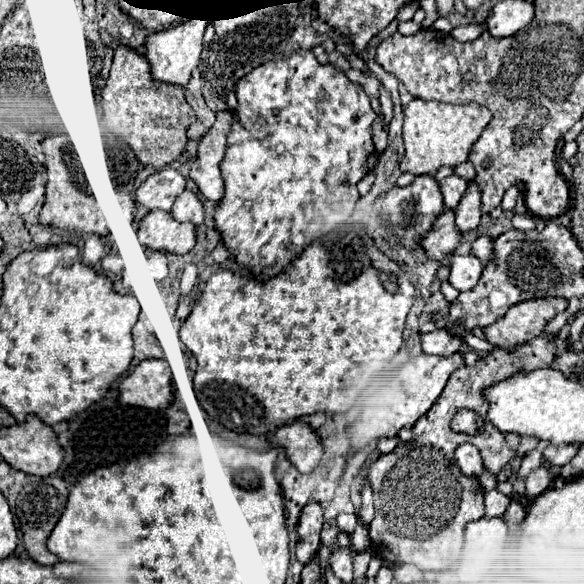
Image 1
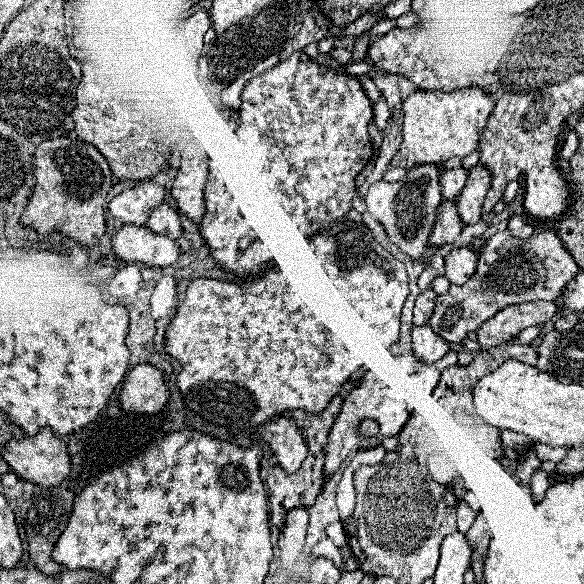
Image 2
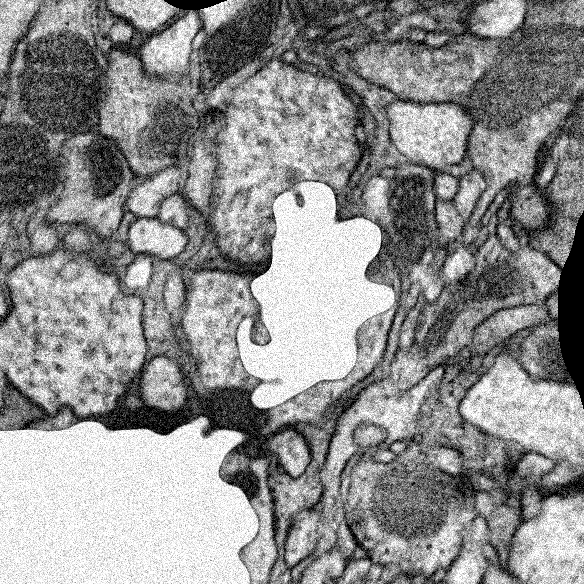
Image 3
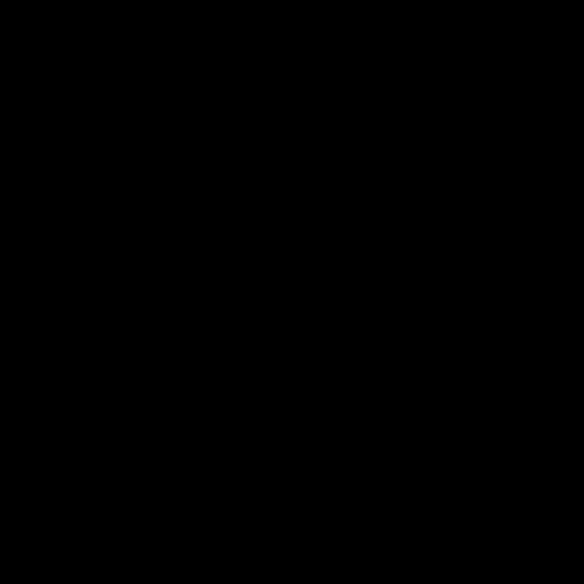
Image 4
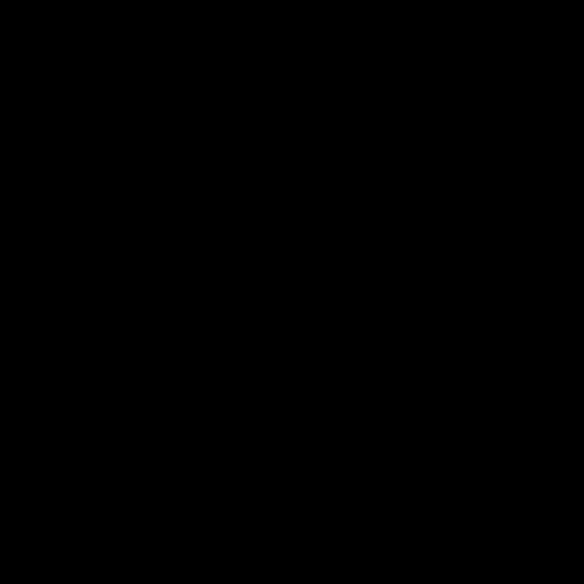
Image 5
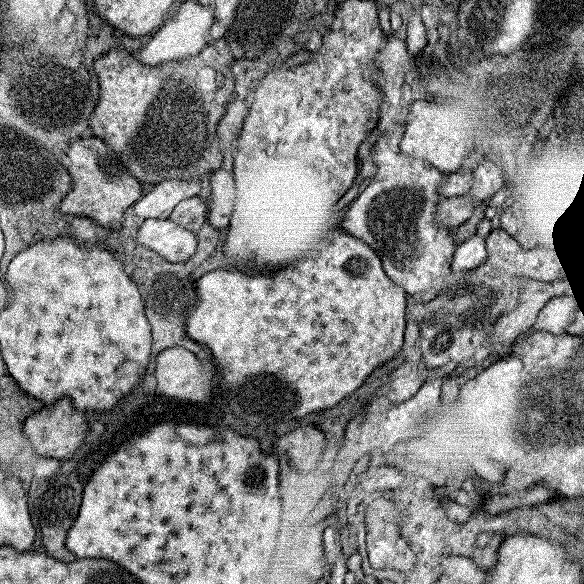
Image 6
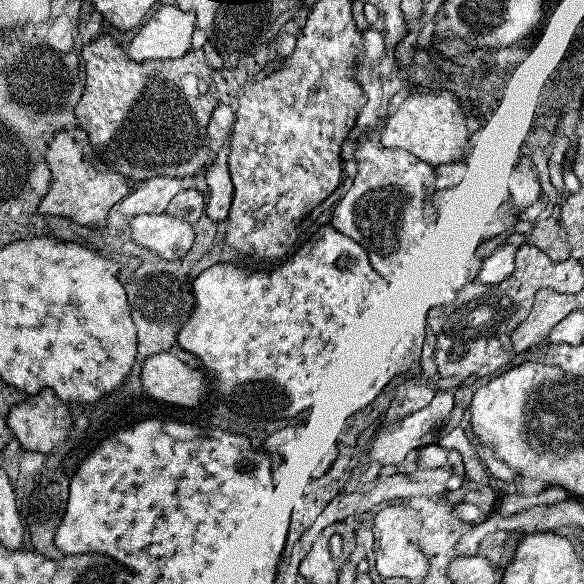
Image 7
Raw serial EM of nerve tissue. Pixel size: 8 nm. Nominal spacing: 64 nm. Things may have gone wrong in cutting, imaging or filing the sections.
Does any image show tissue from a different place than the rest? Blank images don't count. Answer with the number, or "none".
none

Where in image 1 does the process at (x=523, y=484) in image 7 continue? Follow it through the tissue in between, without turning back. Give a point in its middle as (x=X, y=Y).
(x=559, y=456)

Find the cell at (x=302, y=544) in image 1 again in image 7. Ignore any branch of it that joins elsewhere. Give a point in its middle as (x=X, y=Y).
(x=321, y=570)

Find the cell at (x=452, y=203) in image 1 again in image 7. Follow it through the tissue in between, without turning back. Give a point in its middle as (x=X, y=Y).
(x=452, y=174)

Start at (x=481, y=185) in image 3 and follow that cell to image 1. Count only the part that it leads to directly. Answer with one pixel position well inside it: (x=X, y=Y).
(x=468, y=215)

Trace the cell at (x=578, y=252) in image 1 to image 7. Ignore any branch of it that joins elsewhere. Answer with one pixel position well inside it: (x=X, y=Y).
(x=493, y=313)

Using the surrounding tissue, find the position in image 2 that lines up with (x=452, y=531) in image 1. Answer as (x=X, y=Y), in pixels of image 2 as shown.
(x=429, y=544)

